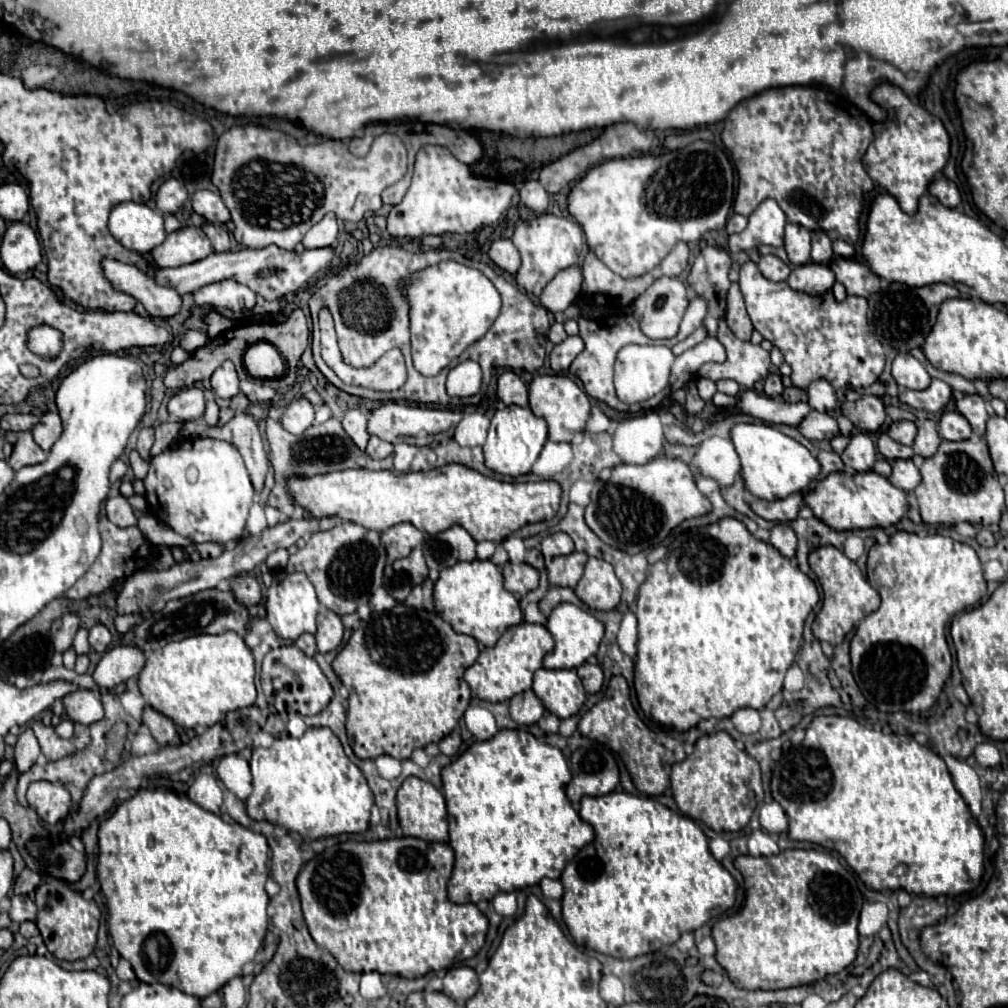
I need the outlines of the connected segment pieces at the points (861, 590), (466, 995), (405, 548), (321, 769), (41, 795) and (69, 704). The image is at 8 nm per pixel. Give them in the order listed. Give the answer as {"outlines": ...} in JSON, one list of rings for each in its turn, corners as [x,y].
{"outlines":[[[[831,545],[815,549],[809,555],[809,565],[811,565],[813,573],[817,575],[821,589],[823,589],[823,605],[821,605],[821,611],[817,613],[817,617],[813,621],[813,635],[819,641],[827,641],[835,647],[835,645],[843,643],[845,635],[853,629],[853,625],[859,619],[863,619],[865,615],[879,609],[881,597],[869,585],[869,581],[861,575],[859,567],[849,557],[845,557],[839,549],[835,549]]],[[[453,967],[443,977],[443,993],[459,1005],[465,1005],[477,991],[479,979],[471,967]]],[[[399,523],[399,525],[393,525],[387,531],[383,531],[381,541],[385,545],[387,557],[391,561],[395,561],[395,559],[407,557],[407,553],[411,553],[413,547],[421,545],[423,533],[419,529],[415,529],[411,523]]],[[[311,727],[301,739],[281,737],[269,749],[255,747],[249,765],[253,793],[245,799],[245,807],[251,819],[275,823],[309,839],[367,831],[375,797],[331,729]]],[[[49,781],[31,783],[27,791],[27,801],[49,825],[57,825],[71,811],[71,795],[67,793],[67,789]]],[[[77,689],[75,693],[69,693],[63,699],[67,717],[75,723],[83,723],[83,725],[91,725],[103,719],[105,711],[101,701],[87,689]]]]}

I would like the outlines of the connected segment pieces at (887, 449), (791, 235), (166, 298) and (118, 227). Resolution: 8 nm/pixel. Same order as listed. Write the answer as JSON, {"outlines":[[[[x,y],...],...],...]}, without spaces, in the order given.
{"outlines":[[[[883,433],[883,435],[878,438],[877,446],[879,452],[882,455],[885,455],[887,459],[891,459],[891,461],[893,461],[893,459],[899,459],[899,457],[903,457],[903,459],[911,459],[911,457],[915,455],[910,446],[895,443],[887,433]]],[[[787,223],[785,227],[785,251],[793,265],[805,265],[811,261],[811,233],[801,225]]],[[[107,259],[103,261],[103,273],[107,273],[107,279],[115,285],[115,289],[129,293],[143,303],[151,317],[169,319],[181,311],[181,295],[175,289],[157,285],[153,277],[141,273],[135,265]]],[[[119,203],[109,215],[111,235],[127,249],[149,253],[167,237],[163,215],[139,203]]]]}

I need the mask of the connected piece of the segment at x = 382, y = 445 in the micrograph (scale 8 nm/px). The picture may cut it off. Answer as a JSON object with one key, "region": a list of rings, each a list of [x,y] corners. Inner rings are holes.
{"region":[[[371,435],[365,451],[367,451],[373,459],[383,459],[383,457],[387,457],[387,455],[393,453],[393,445],[387,443],[387,441],[383,441],[383,439],[379,439],[379,437],[375,437],[375,435]]]}

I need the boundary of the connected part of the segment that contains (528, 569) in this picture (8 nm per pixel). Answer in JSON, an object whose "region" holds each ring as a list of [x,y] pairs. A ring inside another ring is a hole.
{"region":[[[507,563],[503,567],[503,577],[505,577],[505,589],[513,595],[527,595],[529,591],[537,589],[539,585],[539,573],[527,563]]]}

